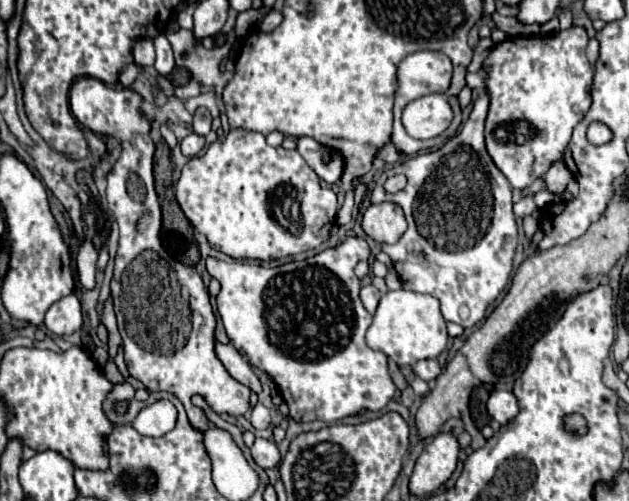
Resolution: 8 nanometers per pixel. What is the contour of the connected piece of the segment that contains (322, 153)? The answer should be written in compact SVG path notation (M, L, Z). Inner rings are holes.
M302 137L298 139L298 153L306 159L306 163L316 171L322 181L326 181L328 185L340 181L344 173L344 157L340 151L320 145L312 137Z

